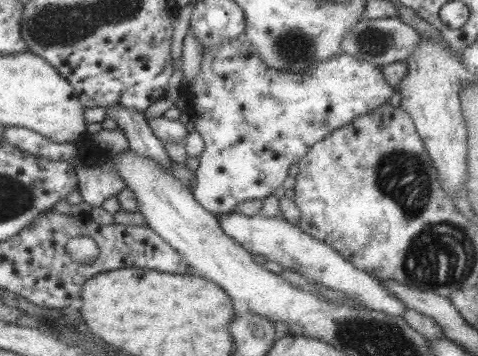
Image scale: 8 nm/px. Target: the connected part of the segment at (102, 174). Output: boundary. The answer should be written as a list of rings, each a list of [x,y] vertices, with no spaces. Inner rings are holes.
[[[111,158],[99,166],[86,167],[84,164],[74,162],[73,170],[78,181],[81,200],[91,207],[100,207],[105,198],[116,196],[126,187],[116,174]]]

